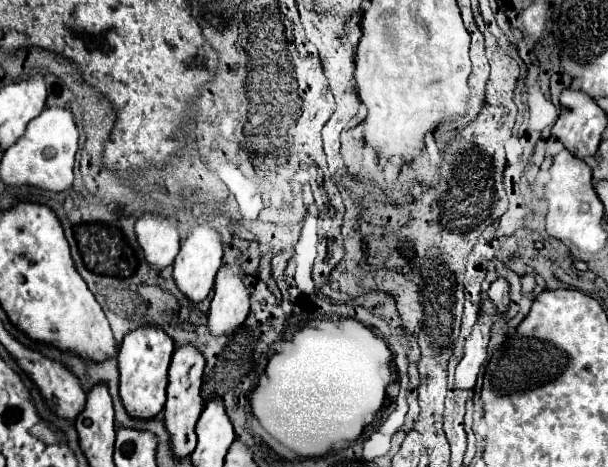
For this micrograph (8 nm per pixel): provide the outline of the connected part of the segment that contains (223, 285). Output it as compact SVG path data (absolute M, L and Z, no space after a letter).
M226 263L216 273L214 297L208 313L212 335L230 335L250 313L250 289L240 263Z

